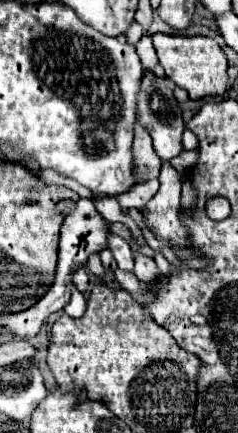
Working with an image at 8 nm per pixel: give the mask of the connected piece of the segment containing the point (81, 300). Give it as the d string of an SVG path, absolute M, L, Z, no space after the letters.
M74 286L74 288L72 288L72 298L70 298L70 302L66 304L64 312L66 312L68 316L78 318L78 316L84 314L84 310L86 310L86 298L84 298L82 292L78 292L78 288Z

